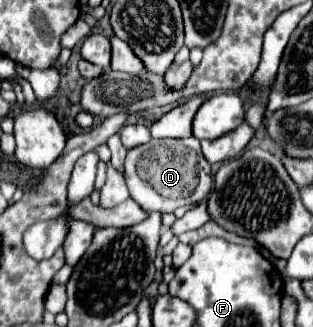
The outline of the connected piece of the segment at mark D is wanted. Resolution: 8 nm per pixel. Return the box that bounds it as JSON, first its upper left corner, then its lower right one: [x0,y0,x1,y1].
[124,136,212,212]

